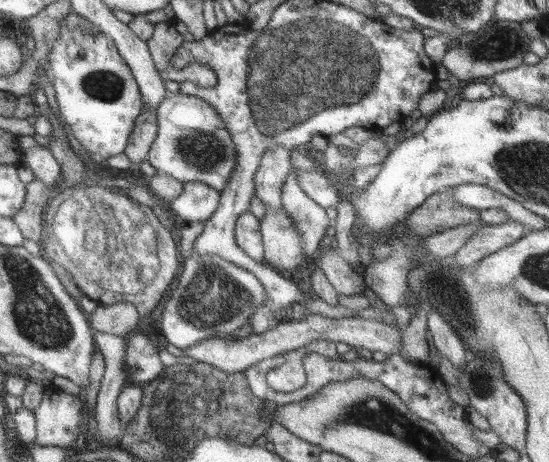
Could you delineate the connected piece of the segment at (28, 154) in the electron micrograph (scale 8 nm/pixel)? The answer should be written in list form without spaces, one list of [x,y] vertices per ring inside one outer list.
[[[37,145],[24,150],[24,161],[34,172],[34,180],[42,181],[48,189],[57,185],[61,167],[48,147]]]

